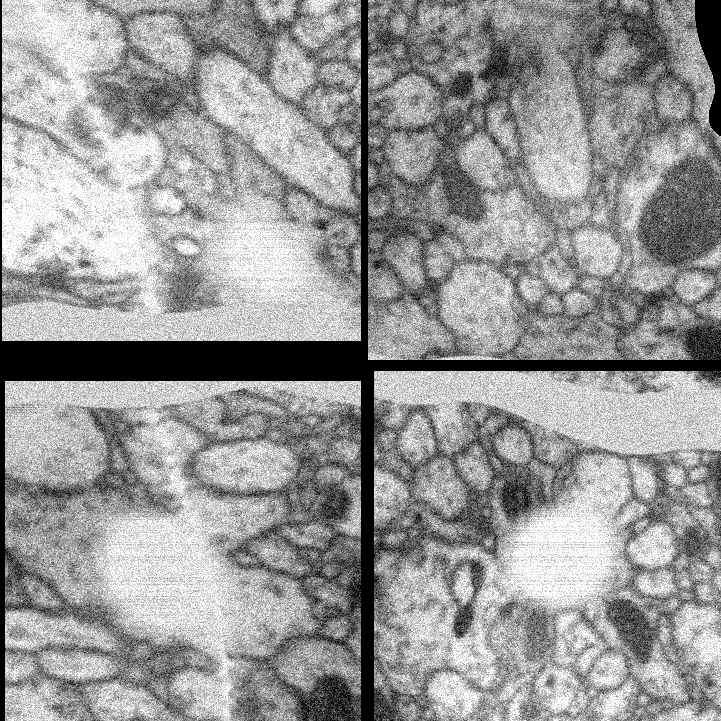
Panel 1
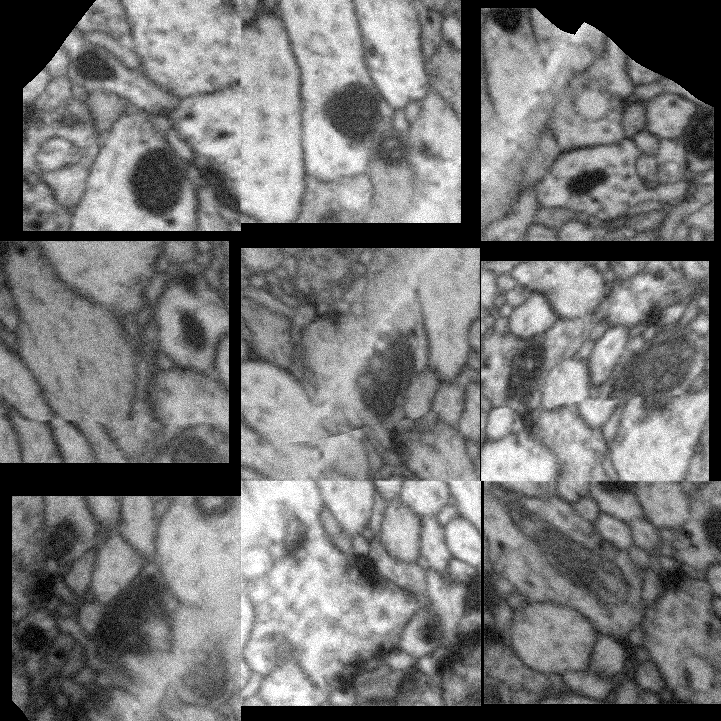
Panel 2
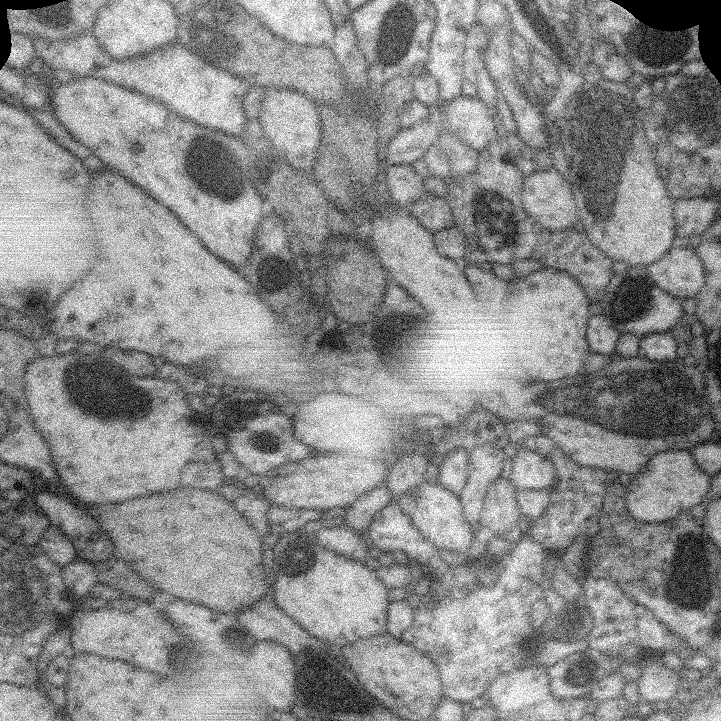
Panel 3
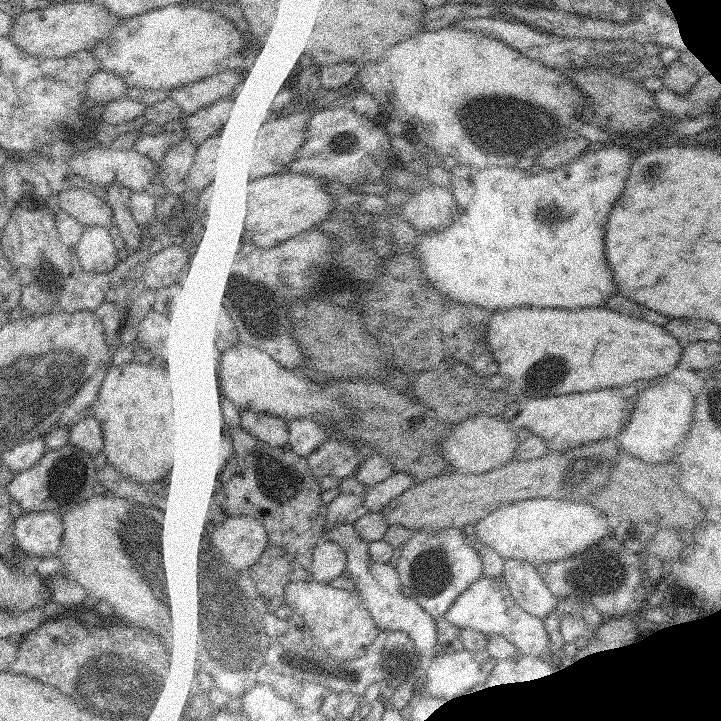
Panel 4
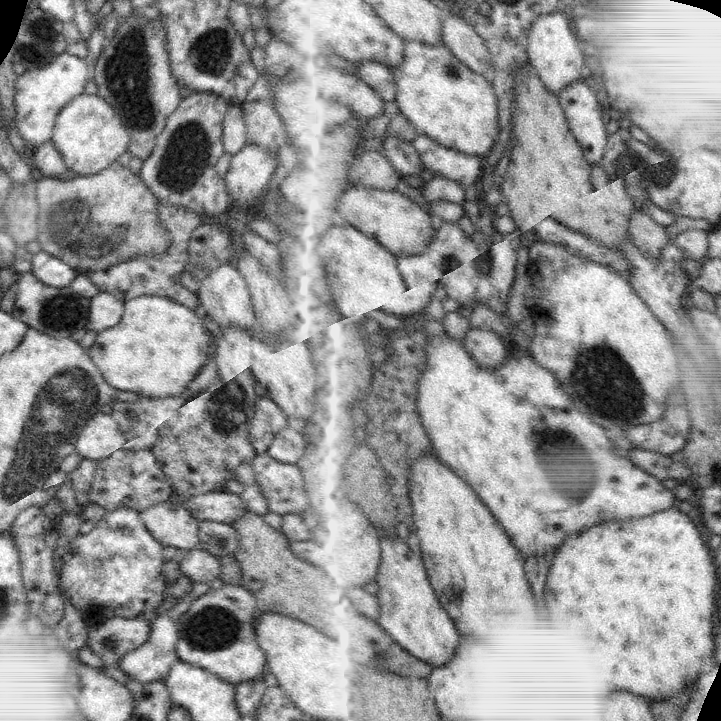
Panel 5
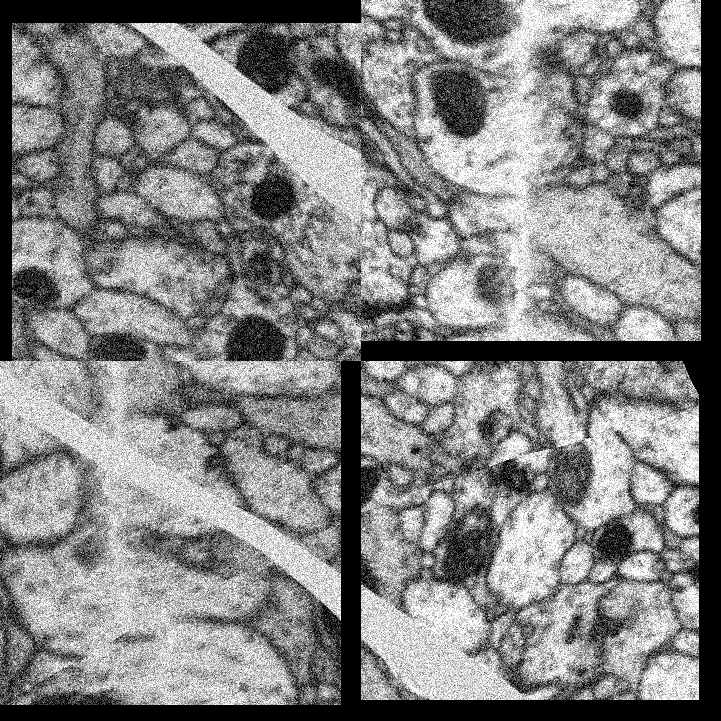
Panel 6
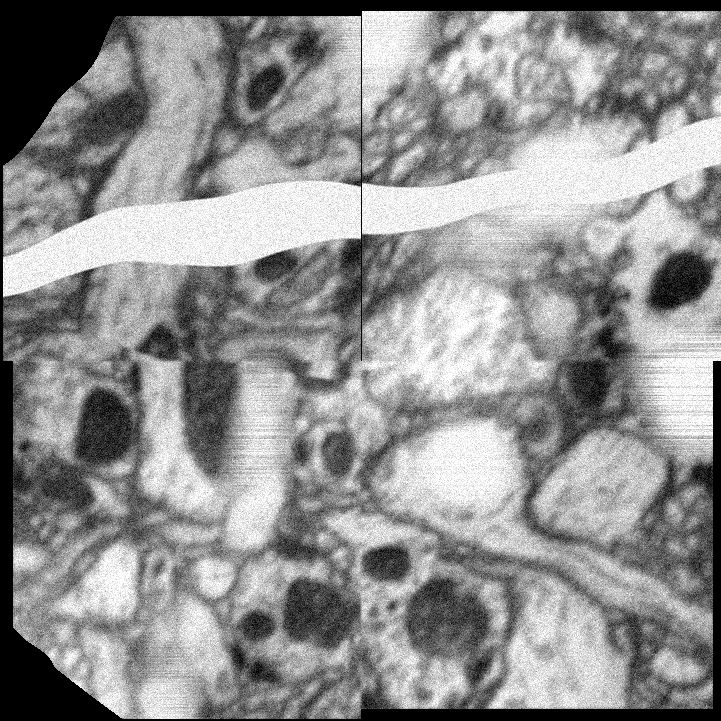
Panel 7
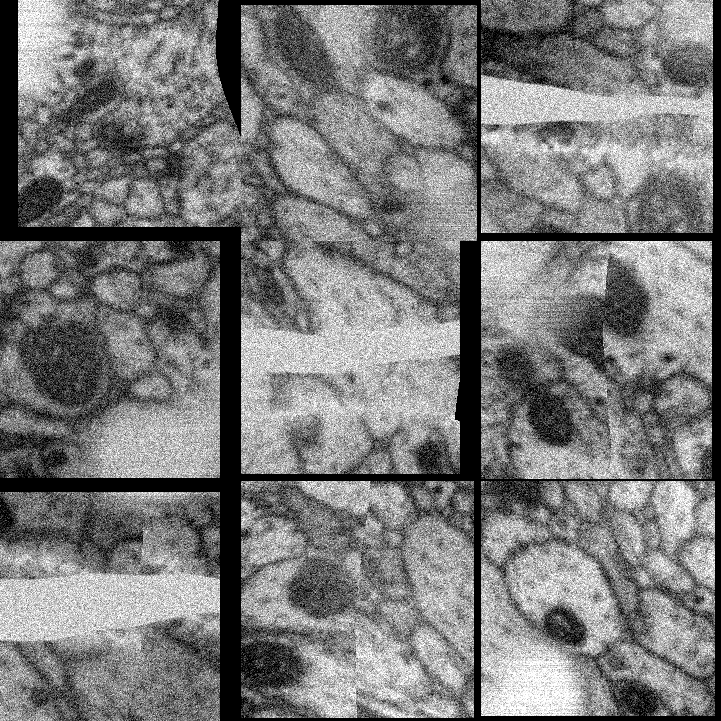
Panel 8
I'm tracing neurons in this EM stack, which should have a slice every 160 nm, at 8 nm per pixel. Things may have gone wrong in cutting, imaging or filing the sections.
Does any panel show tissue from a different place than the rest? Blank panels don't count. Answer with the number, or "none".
7

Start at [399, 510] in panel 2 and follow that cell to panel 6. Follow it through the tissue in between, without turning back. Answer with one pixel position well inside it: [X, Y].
[192, 155]

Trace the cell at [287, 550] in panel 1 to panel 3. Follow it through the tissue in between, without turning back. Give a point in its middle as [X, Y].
[342, 541]

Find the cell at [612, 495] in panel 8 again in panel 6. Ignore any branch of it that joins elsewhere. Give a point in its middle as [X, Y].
[113, 139]

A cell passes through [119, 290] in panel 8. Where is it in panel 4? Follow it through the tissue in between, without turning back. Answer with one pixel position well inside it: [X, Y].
[22, 456]

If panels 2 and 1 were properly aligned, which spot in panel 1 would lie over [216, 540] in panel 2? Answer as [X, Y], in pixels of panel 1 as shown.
[258, 608]

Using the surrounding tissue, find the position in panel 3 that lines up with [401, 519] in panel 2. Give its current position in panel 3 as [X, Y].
[483, 485]

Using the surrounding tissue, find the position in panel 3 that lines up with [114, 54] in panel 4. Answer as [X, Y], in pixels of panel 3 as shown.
[385, 636]

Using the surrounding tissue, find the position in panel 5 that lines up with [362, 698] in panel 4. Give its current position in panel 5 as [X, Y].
[53, 634]

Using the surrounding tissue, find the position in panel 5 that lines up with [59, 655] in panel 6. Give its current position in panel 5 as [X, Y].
[507, 512]

